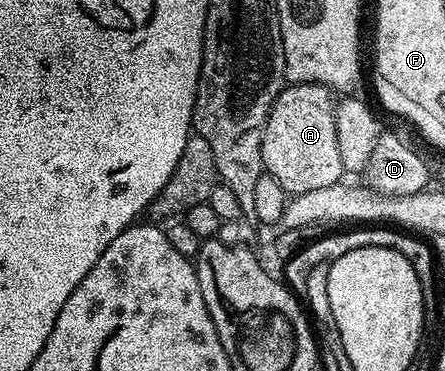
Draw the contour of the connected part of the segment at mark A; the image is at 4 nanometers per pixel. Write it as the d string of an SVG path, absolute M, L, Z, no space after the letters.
M290 83L276 97L262 134L262 165L265 174L280 181L287 196L327 188L343 178L335 106L335 92L319 83Z

